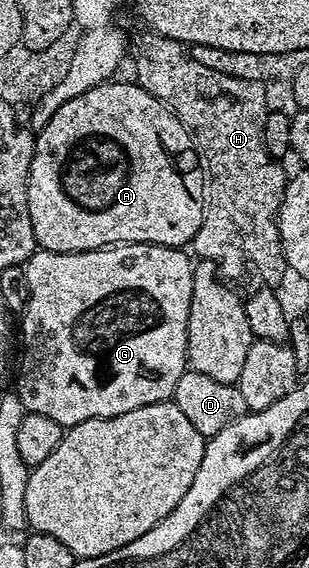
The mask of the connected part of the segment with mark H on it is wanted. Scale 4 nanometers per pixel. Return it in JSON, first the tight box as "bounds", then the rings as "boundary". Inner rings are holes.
{"bounds":[133,30,289,286],"boundary":[[[150,30],[144,33],[144,36],[133,44],[134,83],[153,94],[157,102],[164,104],[185,125],[191,141],[195,143],[195,151],[199,154],[199,167],[205,177],[203,221],[195,235],[194,247],[223,248],[219,252],[217,268],[228,281],[235,282],[242,272],[256,272],[263,279],[260,281],[271,286],[278,285],[278,280],[289,272],[279,233],[279,211],[287,189],[289,172],[279,165],[282,163],[276,157],[267,152],[266,143],[263,141],[269,111],[268,85],[262,80],[246,80],[230,76],[228,72],[219,72],[197,62],[181,42],[158,36]]]}

